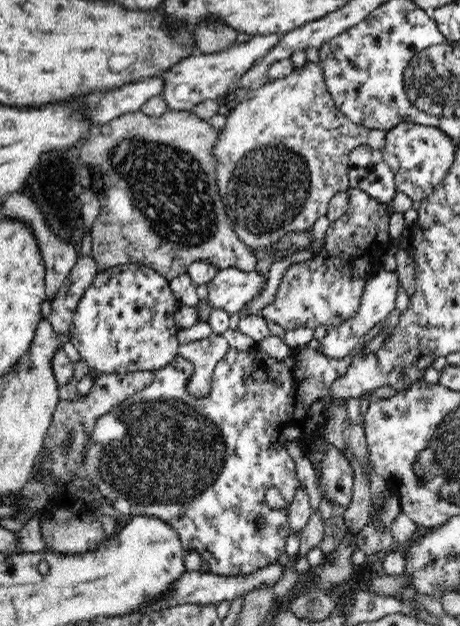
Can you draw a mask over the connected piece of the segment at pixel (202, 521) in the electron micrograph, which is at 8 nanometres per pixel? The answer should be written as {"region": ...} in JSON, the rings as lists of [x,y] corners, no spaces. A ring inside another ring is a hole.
{"region":[[[308,345],[291,347],[288,357],[278,362],[257,346],[247,351],[238,351],[236,348],[230,347],[225,357],[214,367],[212,380],[210,381],[211,391],[205,398],[195,398],[193,394],[187,392],[187,381],[193,375],[194,364],[187,361],[184,357],[177,355],[171,360],[171,363],[153,372],[154,379],[149,386],[128,398],[122,398],[110,412],[96,419],[95,429],[91,433],[91,445],[87,447],[87,453],[85,453],[85,459],[83,459],[83,467],[80,467],[80,473],[88,477],[95,484],[95,488],[99,490],[99,494],[107,500],[107,503],[117,509],[120,514],[133,516],[147,515],[162,519],[165,523],[168,523],[173,529],[177,530],[180,542],[183,544],[185,551],[197,551],[197,554],[203,558],[203,561],[209,564],[209,571],[215,575],[227,577],[246,576],[266,566],[276,564],[276,560],[286,551],[285,545],[290,533],[290,527],[288,526],[285,508],[276,510],[269,507],[265,500],[265,494],[267,489],[275,487],[281,492],[281,495],[284,496],[288,504],[293,501],[298,488],[302,485],[297,479],[297,474],[295,474],[295,461],[287,453],[287,443],[297,442],[301,447],[309,447],[313,450],[311,453],[315,460],[315,466],[319,466],[317,486],[321,492],[321,488],[325,490],[325,496],[327,496],[331,505],[334,505],[334,507],[345,507],[345,509],[351,505],[354,486],[351,463],[345,457],[345,453],[341,449],[337,449],[335,445],[331,445],[329,441],[326,441],[323,435],[324,426],[328,423],[327,411],[329,411],[329,402],[333,401],[333,399],[337,401],[337,398],[331,394],[331,385],[339,377],[343,377],[347,373],[347,368],[351,365],[351,362],[351,354],[341,359],[329,358],[323,350],[319,350],[316,346],[310,347]],[[316,438],[323,440],[321,447],[318,447],[314,443]],[[263,518],[265,521],[264,529],[258,530],[256,528],[257,519]]]}

